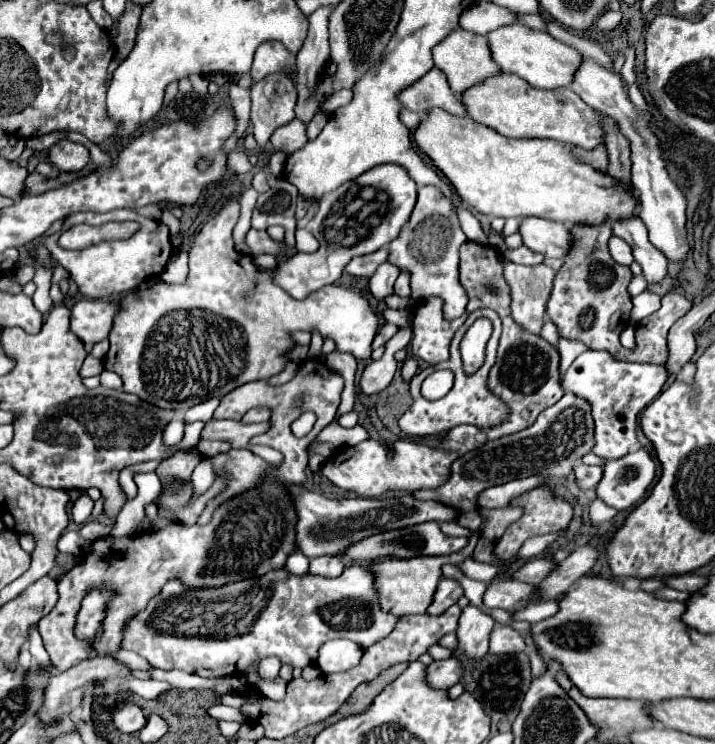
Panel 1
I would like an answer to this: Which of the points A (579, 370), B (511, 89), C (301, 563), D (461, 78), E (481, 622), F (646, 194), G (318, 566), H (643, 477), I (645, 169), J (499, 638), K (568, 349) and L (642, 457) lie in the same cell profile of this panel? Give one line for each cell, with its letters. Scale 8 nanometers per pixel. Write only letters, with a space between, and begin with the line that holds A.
A
B
C
D
E
F I
G
H L
J
K

